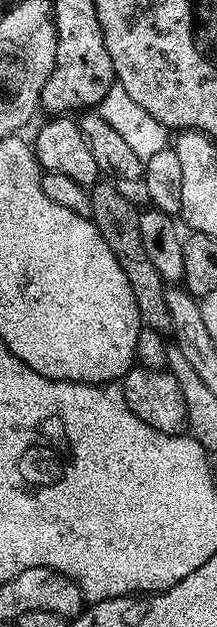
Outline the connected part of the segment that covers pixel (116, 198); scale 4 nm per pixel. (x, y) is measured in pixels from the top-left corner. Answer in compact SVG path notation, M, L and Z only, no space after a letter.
M103 180L90 187L92 214L90 219L101 232L105 244L117 256L117 264L125 272L129 280L129 288L133 288L133 296L137 300L139 317L145 323L146 329L167 332L171 330L169 308L165 304L165 283L157 272L153 260L145 252L145 244L141 244L141 228L139 227L140 211L110 181Z

